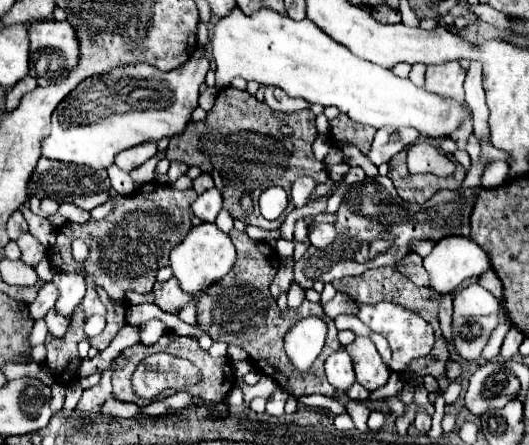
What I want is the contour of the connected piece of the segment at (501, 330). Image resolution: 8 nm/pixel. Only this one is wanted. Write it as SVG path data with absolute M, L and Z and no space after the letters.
M501 307L501 311L499 311L499 325L497 325L495 333L491 335L487 347L483 349L483 355L481 355L485 361L493 361L495 357L499 357L501 343L503 343L503 339L505 339L505 335L507 335L509 329L511 329L511 323L507 321L507 317L503 317L503 307Z

